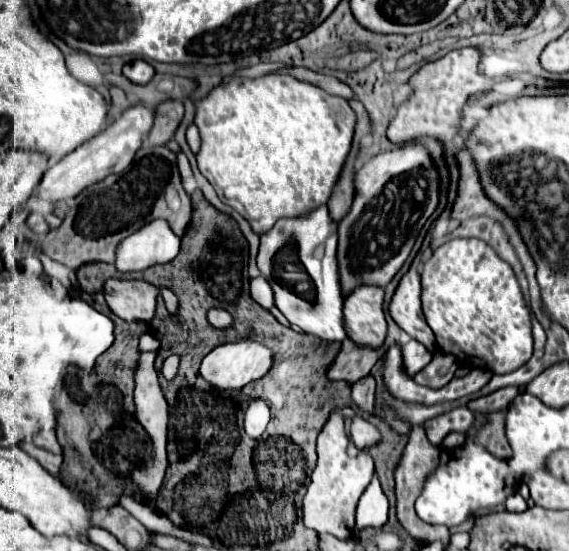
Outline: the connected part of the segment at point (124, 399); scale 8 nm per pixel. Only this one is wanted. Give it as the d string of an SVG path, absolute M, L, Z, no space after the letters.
M101 294L93 296L93 308L113 320L115 342L107 348L107 352L101 354L97 372L93 376L69 368L63 386L65 394L61 394L57 402L57 438L63 446L63 474L67 484L79 484L87 494L97 498L99 506L111 506L119 504L121 494L135 498L137 486L135 482L131 482L131 472L145 468L147 462L155 456L153 442L145 428L137 422L133 404L133 376L139 362L137 344L141 334L147 332L147 324L117 318L105 306Z

